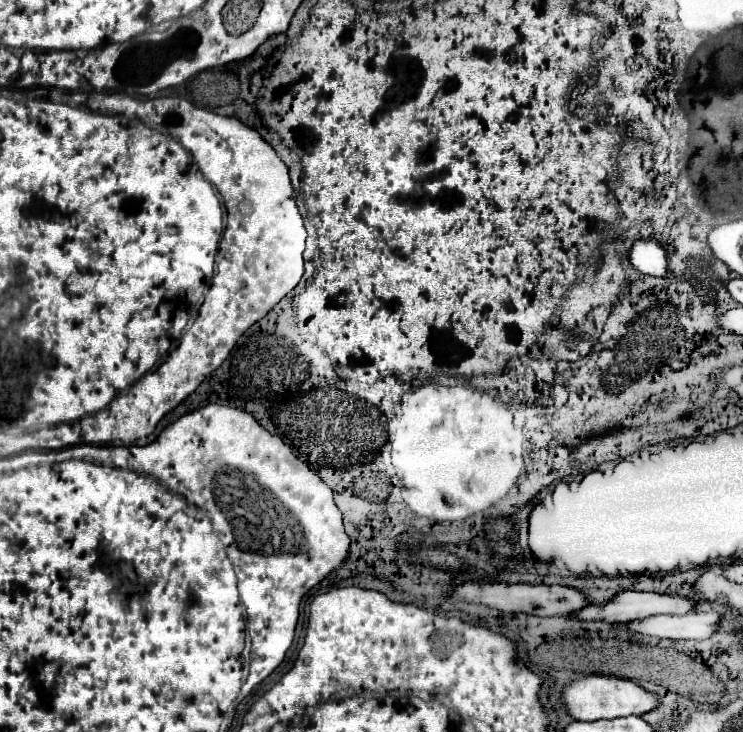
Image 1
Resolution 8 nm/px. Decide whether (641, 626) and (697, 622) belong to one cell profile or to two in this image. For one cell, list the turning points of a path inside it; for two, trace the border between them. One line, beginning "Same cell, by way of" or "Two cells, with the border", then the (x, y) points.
Same cell, by way of (669, 625)

